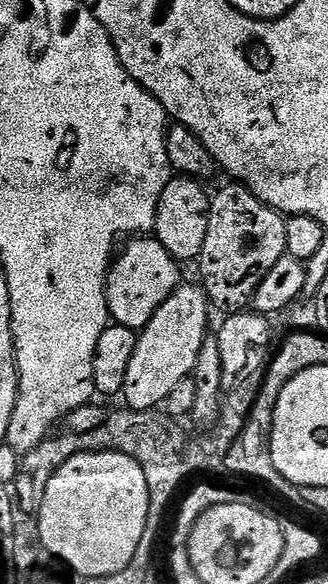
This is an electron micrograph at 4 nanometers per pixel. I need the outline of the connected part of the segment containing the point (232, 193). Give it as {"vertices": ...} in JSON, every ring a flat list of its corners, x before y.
{"vertices":[[226,182,218,193,211,195,208,234,200,257,200,287,211,305,222,311,223,317,245,312,253,305,264,274,286,255,286,222,287,217,260,202,245,184]]}

